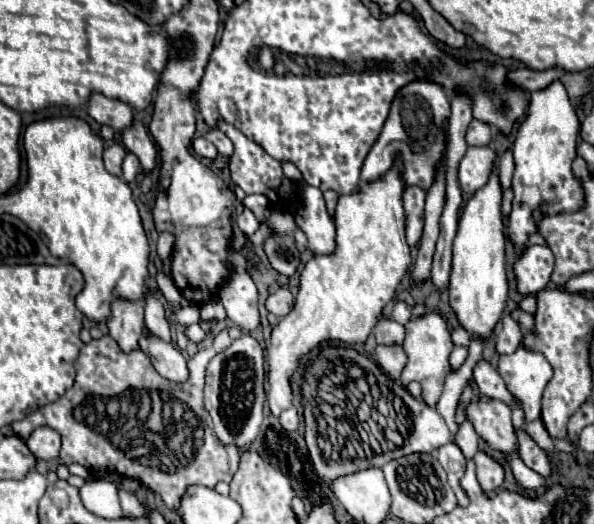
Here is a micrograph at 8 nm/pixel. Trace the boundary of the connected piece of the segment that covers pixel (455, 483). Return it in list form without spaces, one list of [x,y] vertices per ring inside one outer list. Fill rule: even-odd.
[[[446,444],[438,450],[438,460],[440,464],[446,468],[448,472],[448,480],[450,480],[450,486],[456,490],[456,496],[458,496],[458,504],[460,506],[466,506],[468,504],[468,496],[464,494],[464,490],[460,488],[460,478],[464,476],[464,470],[466,470],[466,458],[462,456],[460,448],[456,444]]]

